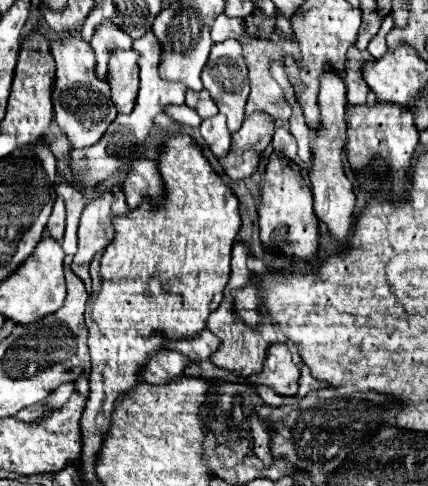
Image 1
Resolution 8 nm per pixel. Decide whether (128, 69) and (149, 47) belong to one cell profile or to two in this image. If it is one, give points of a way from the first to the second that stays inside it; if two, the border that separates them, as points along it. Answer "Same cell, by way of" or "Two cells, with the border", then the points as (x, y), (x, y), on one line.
Two cells, with the border (118, 113), (130, 114), (135, 109), (135, 104), (139, 93), (140, 52), (137, 52), (132, 47)

